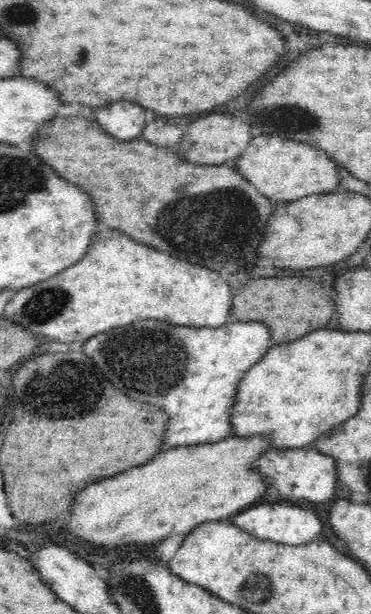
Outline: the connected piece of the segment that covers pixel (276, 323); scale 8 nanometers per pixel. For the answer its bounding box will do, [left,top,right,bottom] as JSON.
[232,278,336,346]

